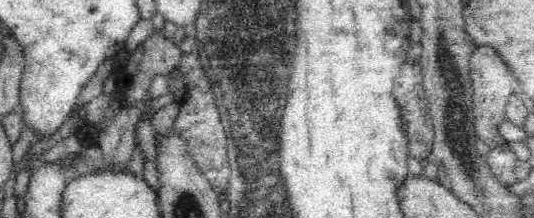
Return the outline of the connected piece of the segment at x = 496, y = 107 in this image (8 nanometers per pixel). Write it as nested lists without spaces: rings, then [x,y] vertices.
[[[471,46],[470,77],[474,93],[474,126],[477,137],[492,145],[498,133],[498,126],[506,120],[506,105],[509,96],[518,89],[517,78],[502,60],[502,57],[490,46]]]

